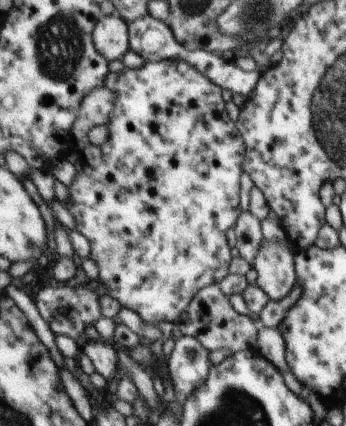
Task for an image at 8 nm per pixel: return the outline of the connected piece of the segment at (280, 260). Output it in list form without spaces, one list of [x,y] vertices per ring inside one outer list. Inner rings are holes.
[[[264,240],[255,257],[253,268],[258,272],[258,285],[271,300],[285,296],[297,280],[294,256],[296,251],[287,240]]]

